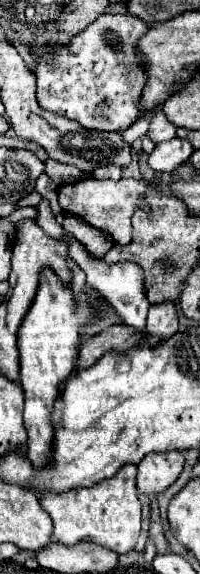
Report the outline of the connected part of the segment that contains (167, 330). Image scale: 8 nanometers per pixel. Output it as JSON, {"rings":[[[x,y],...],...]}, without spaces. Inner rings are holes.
{"rings":[[[163,301],[155,303],[149,309],[147,317],[147,331],[149,331],[149,345],[157,345],[161,339],[169,339],[177,333],[179,321],[177,321],[177,309],[173,301]]]}

